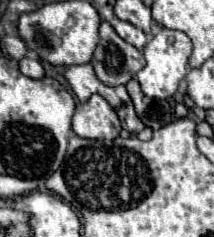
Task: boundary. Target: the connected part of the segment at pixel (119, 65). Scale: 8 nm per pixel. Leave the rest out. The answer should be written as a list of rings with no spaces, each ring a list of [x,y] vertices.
[[[101,22],[99,36],[101,42],[97,44],[91,60],[97,78],[105,86],[127,84],[145,66],[143,54],[119,38],[109,22]]]

